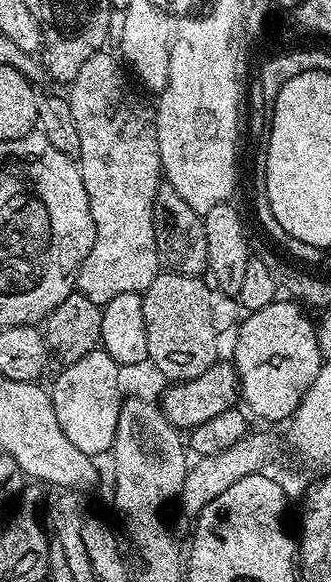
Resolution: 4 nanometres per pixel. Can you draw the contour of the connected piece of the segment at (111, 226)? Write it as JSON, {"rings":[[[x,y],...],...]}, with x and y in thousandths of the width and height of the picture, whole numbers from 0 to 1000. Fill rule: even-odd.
{"rings":[[[311,84],[266,98],[266,105],[242,112],[242,125],[230,125],[230,132],[205,144],[218,201],[230,206],[230,229],[242,229],[242,263],[230,278],[248,299],[254,325],[266,332],[278,380],[290,387],[290,414],[266,442],[254,442],[254,448],[236,457],[230,500],[233,505],[266,510],[266,517],[299,524],[338,517],[338,510],[363,510],[363,503],[441,500],[483,469],[471,435],[465,347],[477,321],[495,313],[483,249],[471,235],[477,216],[465,213],[468,186],[456,179],[450,184],[405,158],[408,144],[387,134],[372,110],[353,100],[344,103],[326,89],[329,86]]]}

